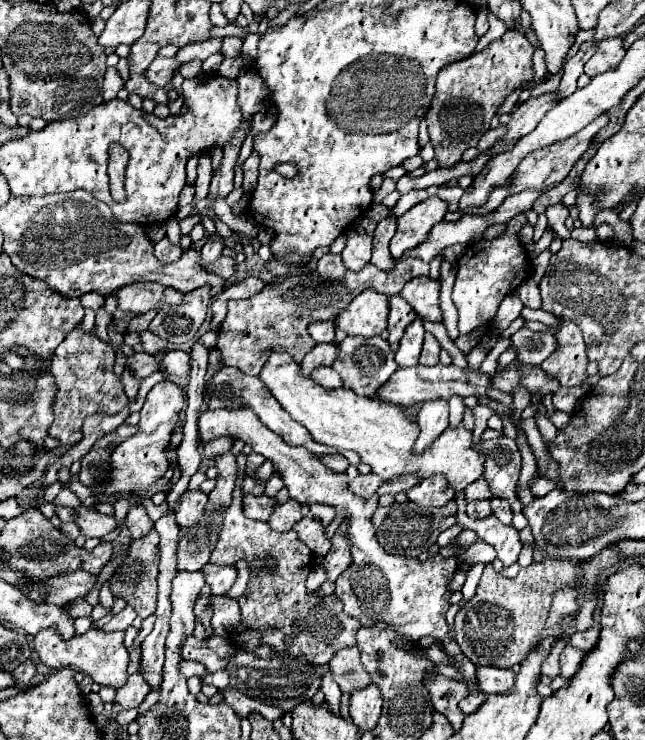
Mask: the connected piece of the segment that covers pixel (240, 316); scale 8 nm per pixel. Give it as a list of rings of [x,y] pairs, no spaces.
[[[406,259],[398,263],[392,271],[380,271],[368,263],[362,271],[346,271],[342,281],[322,281],[316,273],[292,273],[276,283],[266,285],[258,295],[244,301],[228,301],[228,315],[218,331],[218,349],[222,353],[222,363],[238,367],[248,375],[260,373],[260,351],[288,351],[296,363],[316,345],[308,335],[306,327],[310,321],[318,319],[336,319],[344,307],[364,289],[372,287],[378,293],[394,295],[400,293],[404,283],[412,277],[428,275],[428,265],[420,259]]]

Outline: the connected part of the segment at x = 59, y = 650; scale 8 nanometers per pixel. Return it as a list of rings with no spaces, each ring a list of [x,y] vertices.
[[[56,627],[42,629],[34,637],[34,645],[38,647],[36,653],[44,665],[58,671],[64,667],[72,667],[74,671],[88,673],[96,683],[110,685],[110,687],[122,687],[124,679],[128,679],[126,667],[128,667],[128,651],[122,643],[124,633],[106,633],[106,631],[86,631],[84,635],[74,635],[70,639],[62,639],[60,631]]]

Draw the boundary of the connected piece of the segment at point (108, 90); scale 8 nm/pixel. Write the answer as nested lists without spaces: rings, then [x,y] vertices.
[[[108,67],[106,75],[104,75],[104,101],[114,99],[118,89],[124,87],[124,84],[125,82],[120,77],[118,71],[114,67]]]

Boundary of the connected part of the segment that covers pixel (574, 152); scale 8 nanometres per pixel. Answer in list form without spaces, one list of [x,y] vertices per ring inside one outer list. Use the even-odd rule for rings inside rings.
[[[600,115],[596,117],[590,125],[586,125],[582,131],[578,131],[576,135],[570,135],[566,139],[560,139],[548,147],[542,147],[542,149],[536,149],[532,151],[532,155],[524,157],[516,169],[516,175],[512,179],[512,191],[510,193],[520,193],[524,189],[538,189],[538,191],[546,191],[548,187],[556,187],[566,175],[568,171],[572,169],[572,165],[582,157],[582,153],[590,147],[596,131],[604,129],[608,123],[608,115]]]

